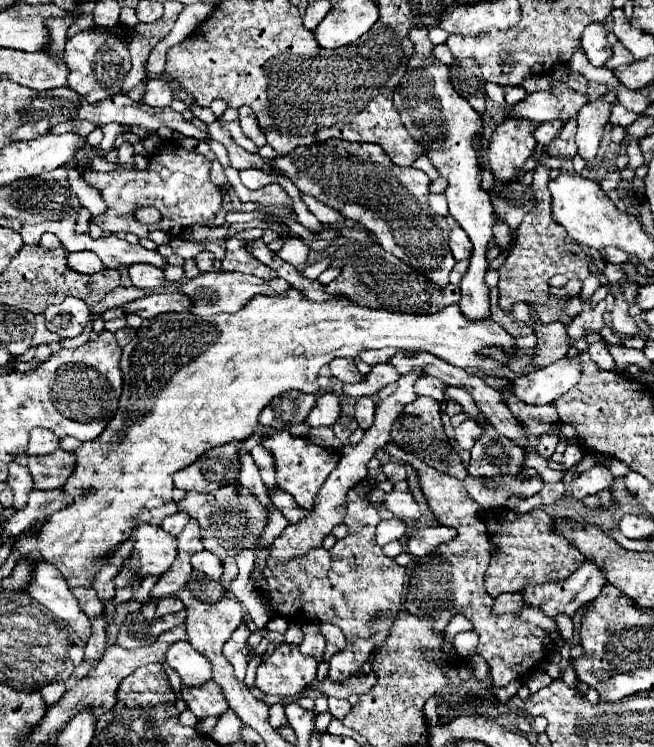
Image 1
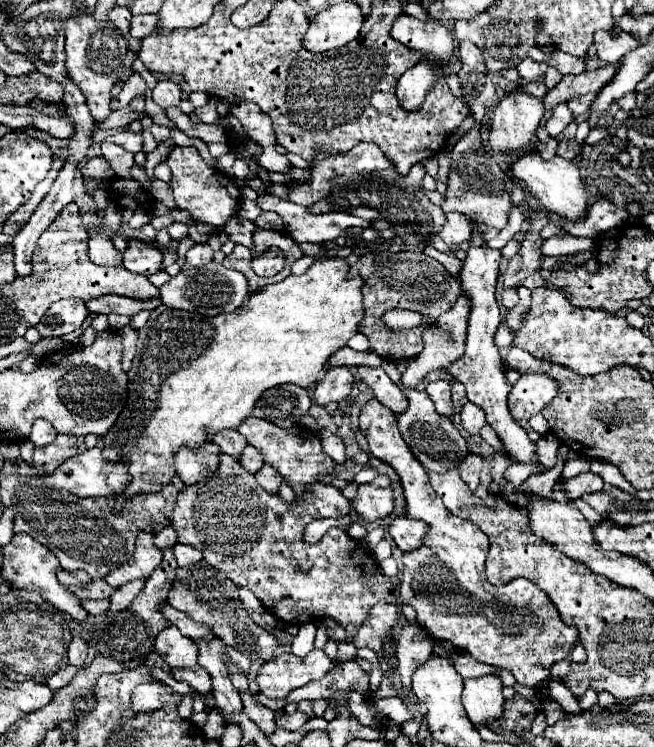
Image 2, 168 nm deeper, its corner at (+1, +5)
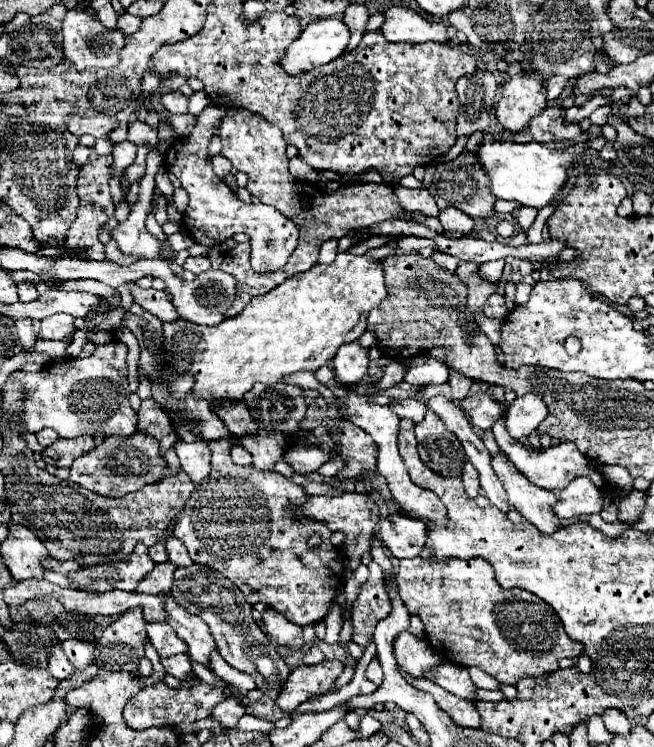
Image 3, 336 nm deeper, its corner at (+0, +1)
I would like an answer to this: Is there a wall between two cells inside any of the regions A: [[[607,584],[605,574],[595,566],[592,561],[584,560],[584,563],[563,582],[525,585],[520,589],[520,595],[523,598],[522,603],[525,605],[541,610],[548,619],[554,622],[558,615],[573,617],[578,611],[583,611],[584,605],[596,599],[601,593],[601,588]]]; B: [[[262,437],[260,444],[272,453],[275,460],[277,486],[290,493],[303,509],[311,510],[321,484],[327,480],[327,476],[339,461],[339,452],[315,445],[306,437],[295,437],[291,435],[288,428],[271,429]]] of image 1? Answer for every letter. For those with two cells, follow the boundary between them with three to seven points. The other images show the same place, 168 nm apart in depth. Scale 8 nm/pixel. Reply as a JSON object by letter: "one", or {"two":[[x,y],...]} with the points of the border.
{"A":"one","B":"one"}

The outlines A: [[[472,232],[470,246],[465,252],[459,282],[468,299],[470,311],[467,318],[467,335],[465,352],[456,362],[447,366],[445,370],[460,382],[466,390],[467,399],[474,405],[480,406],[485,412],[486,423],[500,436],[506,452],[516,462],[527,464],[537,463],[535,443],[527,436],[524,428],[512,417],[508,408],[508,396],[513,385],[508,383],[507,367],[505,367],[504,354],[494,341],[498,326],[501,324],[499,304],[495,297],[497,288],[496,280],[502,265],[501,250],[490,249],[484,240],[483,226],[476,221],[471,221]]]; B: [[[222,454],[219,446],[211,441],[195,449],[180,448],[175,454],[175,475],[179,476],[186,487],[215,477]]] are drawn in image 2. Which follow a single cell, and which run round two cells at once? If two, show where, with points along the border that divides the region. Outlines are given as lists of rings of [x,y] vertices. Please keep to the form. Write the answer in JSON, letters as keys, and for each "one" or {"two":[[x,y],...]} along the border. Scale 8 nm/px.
{"A":"one","B":"one"}

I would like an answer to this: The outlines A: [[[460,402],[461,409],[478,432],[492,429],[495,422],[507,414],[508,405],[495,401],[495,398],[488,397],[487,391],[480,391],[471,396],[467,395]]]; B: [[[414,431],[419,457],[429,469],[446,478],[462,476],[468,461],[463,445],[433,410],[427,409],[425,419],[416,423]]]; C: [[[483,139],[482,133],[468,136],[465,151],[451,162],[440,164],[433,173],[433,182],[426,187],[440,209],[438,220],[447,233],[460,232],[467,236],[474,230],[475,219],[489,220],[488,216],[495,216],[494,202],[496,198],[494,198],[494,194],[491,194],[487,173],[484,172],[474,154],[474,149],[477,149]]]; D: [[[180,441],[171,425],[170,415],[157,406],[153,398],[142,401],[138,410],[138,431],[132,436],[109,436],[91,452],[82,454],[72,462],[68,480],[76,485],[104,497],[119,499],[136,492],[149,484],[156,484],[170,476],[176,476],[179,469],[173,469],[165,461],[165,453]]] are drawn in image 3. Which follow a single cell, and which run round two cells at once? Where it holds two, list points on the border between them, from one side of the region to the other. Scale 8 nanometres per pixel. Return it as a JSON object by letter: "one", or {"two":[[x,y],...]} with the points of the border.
{"A":"one","B":"one","C":{"two":[[440,210],[447,205],[452,205],[474,219]]},"D":{"two":[[137,431],[143,431],[152,435],[158,442],[159,451],[163,455]]}}

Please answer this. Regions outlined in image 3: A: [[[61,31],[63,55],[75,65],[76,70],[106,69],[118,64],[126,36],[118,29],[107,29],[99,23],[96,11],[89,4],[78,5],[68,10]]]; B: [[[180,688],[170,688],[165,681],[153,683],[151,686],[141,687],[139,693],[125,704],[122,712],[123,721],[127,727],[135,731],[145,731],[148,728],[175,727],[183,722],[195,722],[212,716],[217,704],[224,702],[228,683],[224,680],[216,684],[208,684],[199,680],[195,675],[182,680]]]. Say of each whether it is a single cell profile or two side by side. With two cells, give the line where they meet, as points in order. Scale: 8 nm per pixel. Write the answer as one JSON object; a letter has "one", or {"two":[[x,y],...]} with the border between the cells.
{"A":"one","B":"one"}

